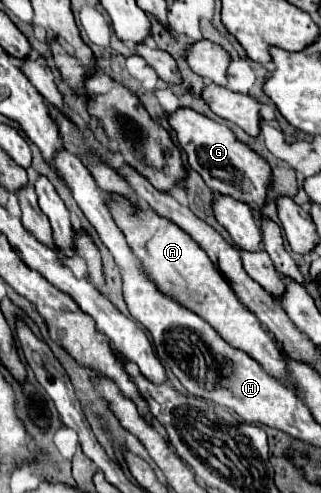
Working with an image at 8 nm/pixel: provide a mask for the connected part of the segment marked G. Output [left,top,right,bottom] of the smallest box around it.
[168,108,272,208]

